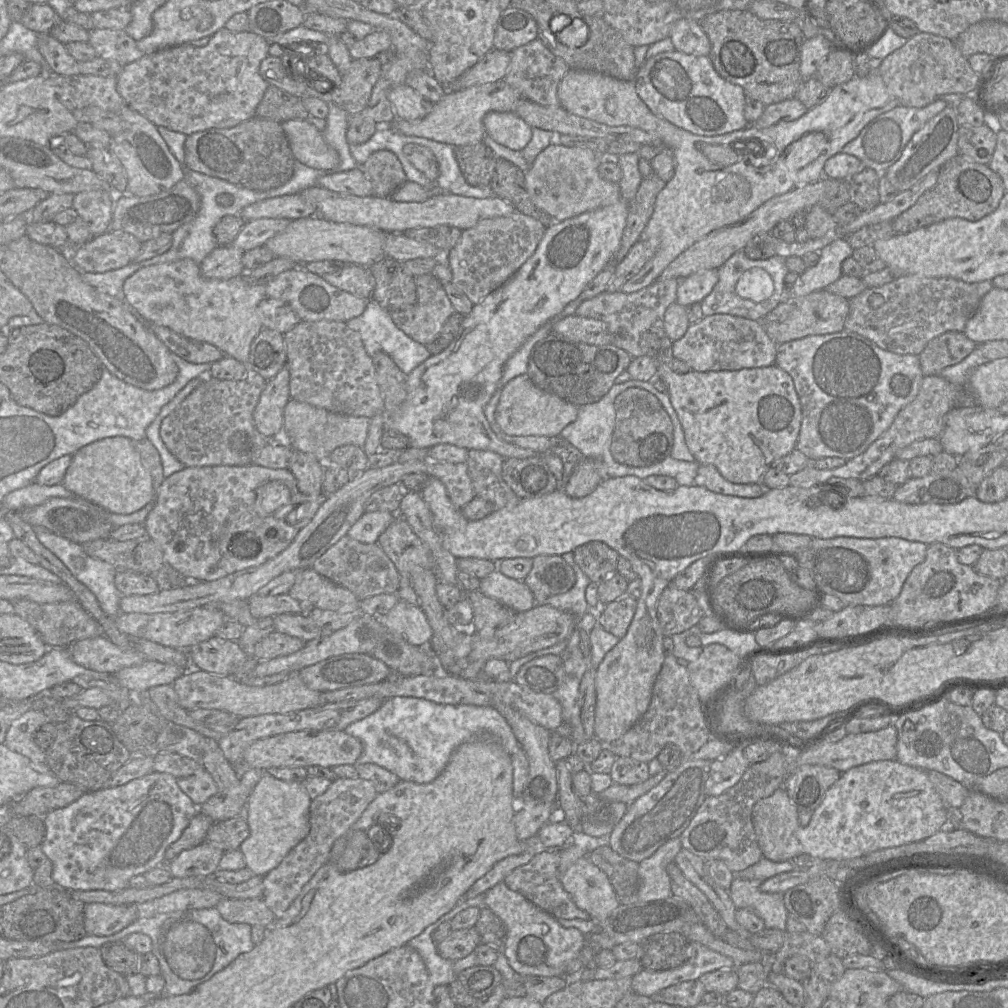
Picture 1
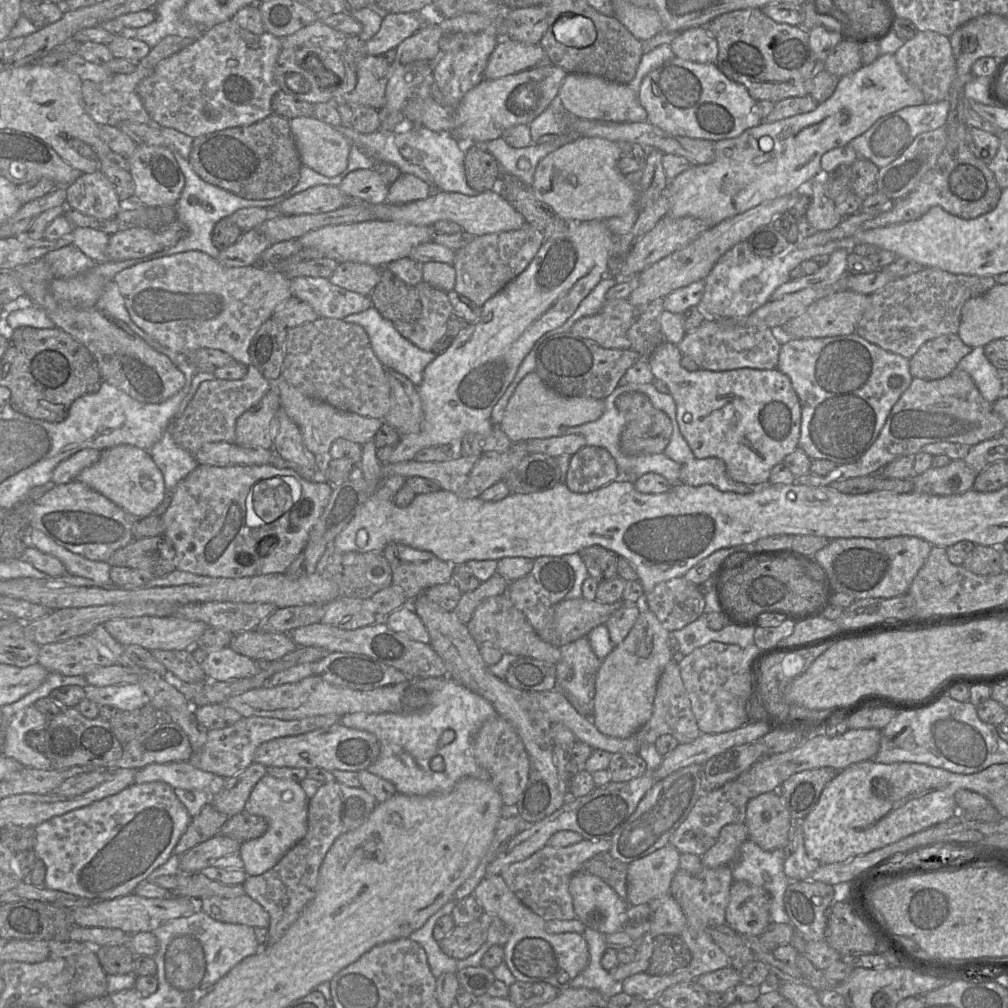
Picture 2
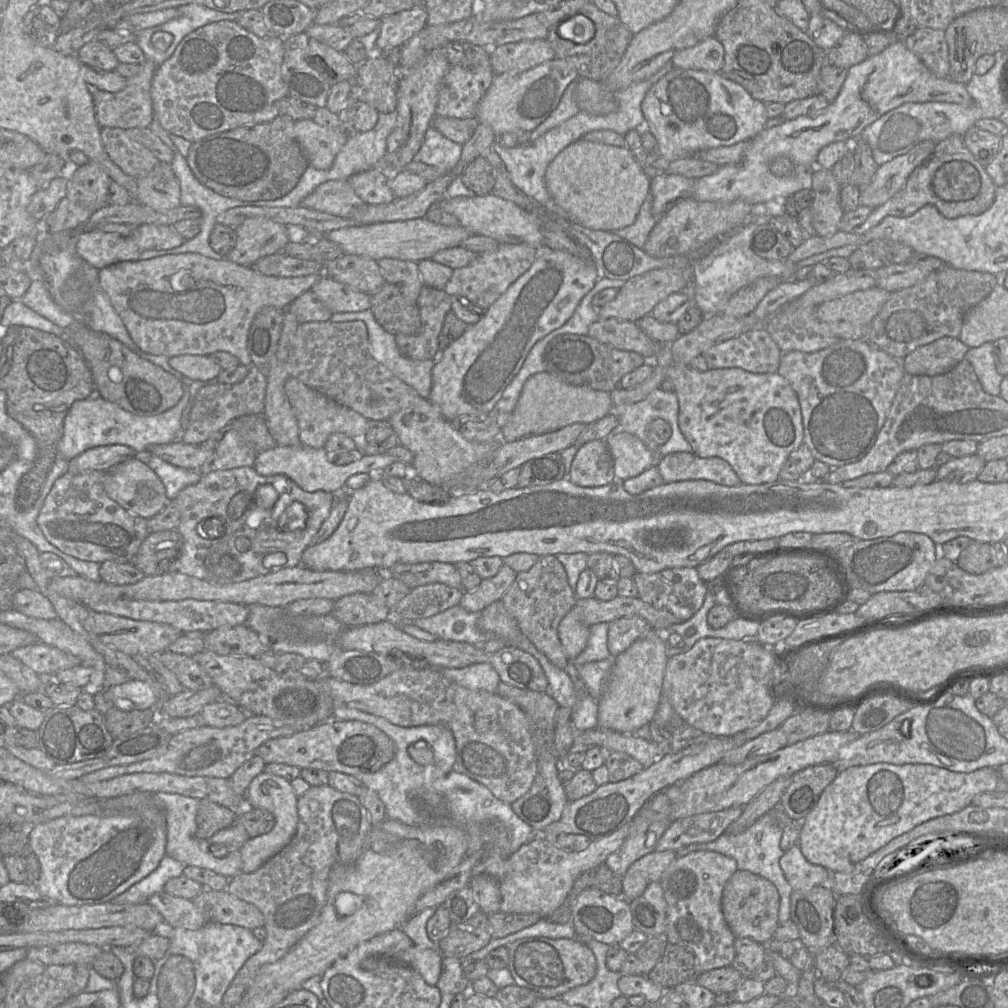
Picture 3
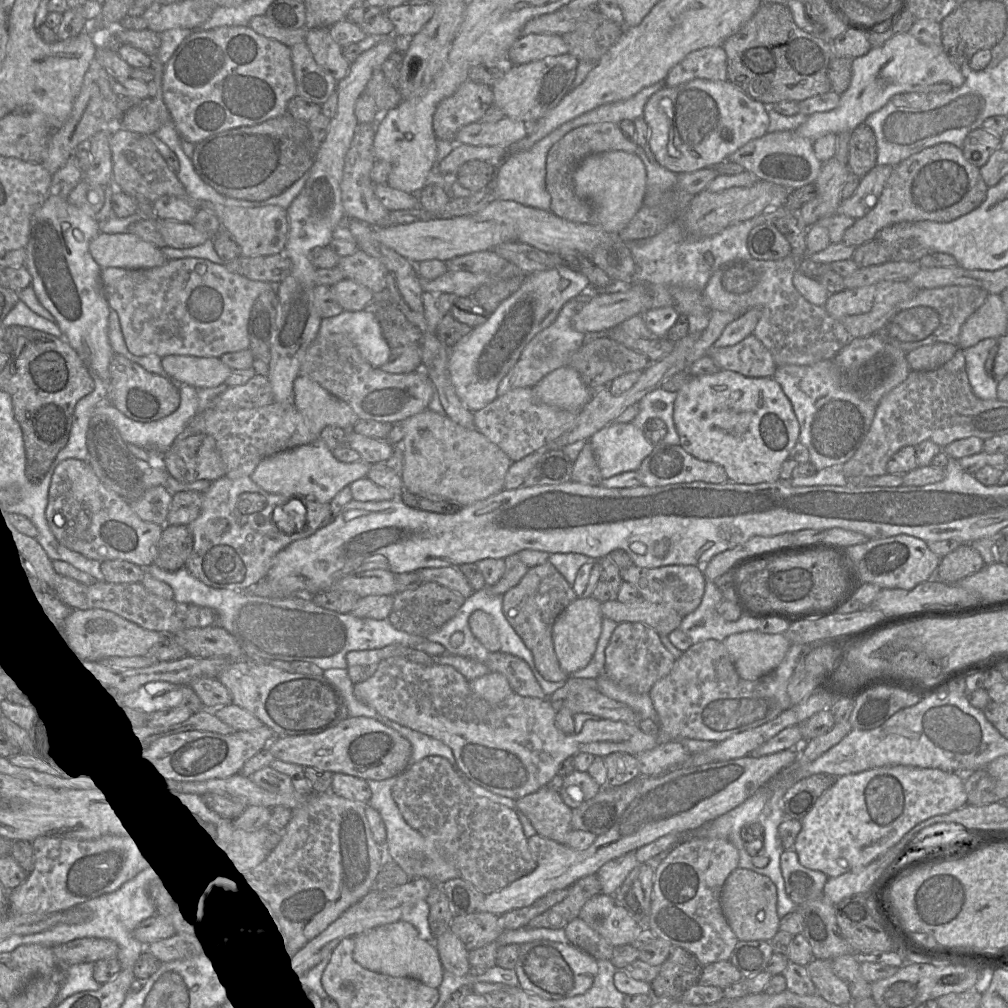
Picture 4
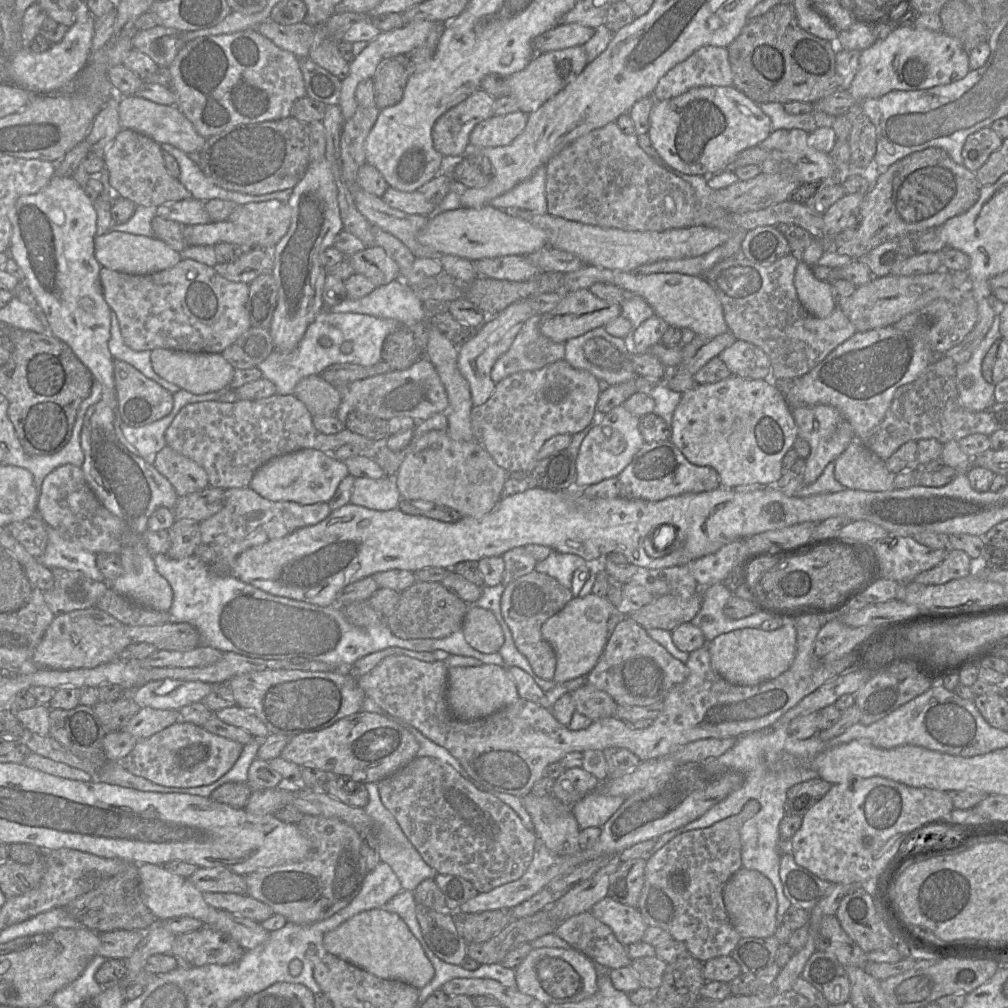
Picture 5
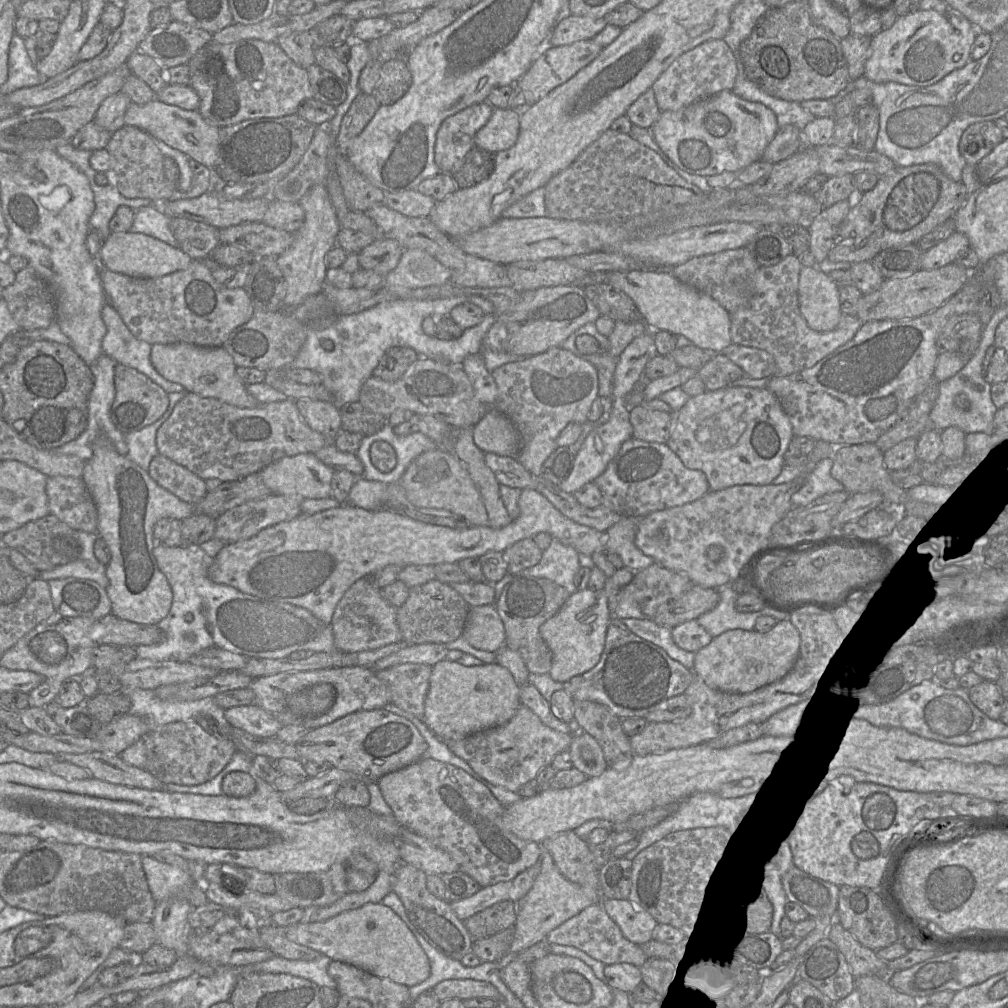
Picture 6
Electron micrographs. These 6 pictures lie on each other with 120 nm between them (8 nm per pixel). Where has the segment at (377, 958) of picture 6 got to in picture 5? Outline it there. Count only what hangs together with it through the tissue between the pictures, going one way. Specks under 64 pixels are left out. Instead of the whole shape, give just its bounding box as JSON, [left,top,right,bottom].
[323,908,435,990]

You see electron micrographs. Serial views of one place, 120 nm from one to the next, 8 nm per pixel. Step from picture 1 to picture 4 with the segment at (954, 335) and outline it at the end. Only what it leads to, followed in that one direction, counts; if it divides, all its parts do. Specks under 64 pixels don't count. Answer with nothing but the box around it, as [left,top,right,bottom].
[906,342,958,371]

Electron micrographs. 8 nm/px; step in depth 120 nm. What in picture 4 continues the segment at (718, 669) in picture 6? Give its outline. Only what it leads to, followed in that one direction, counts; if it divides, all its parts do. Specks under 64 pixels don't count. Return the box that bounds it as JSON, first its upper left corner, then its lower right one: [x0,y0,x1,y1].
[722,630,791,681]

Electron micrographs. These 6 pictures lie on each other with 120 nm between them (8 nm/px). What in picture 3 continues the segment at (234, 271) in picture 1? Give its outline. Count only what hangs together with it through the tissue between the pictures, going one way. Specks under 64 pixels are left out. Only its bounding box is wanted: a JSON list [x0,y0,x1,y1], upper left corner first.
[224,217,292,266]

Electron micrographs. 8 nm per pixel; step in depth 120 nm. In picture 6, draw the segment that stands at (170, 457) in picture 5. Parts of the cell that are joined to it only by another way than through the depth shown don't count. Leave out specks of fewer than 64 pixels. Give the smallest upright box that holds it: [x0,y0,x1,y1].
[148,454,208,505]

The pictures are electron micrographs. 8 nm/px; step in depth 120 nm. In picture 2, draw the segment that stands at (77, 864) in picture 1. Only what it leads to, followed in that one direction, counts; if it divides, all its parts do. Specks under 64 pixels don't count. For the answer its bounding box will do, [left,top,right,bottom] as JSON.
[33,781,191,901]

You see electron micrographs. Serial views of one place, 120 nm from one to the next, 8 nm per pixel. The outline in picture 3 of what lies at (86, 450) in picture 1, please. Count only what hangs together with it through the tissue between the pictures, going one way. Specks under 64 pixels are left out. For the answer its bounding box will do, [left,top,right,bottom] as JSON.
[103,456,168,519]

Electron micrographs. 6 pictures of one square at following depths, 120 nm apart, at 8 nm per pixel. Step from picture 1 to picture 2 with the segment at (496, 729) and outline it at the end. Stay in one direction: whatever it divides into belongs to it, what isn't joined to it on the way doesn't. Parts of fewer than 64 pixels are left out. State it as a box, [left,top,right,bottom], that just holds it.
[340,676,498,796]

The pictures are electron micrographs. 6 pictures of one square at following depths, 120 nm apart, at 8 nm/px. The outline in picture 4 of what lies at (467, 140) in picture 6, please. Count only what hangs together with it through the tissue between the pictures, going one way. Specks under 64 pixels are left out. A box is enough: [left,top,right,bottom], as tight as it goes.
[433,79,494,142]

